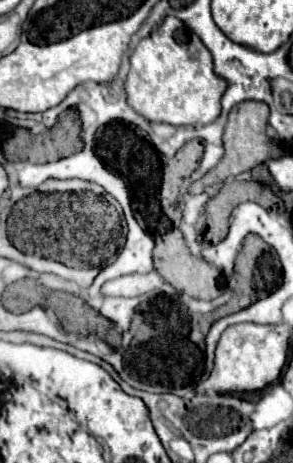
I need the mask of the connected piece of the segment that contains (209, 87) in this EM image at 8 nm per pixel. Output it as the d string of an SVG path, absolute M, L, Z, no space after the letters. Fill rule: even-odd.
M169 16L161 22L157 30L151 32L151 36L143 38L137 48L131 54L131 66L125 80L125 92L127 92L127 104L147 118L149 122L167 122L173 126L187 126L187 124L211 124L221 114L221 96L227 90L225 78L219 78L213 72L213 58L211 52L205 48L205 44L183 26L181 20Z

